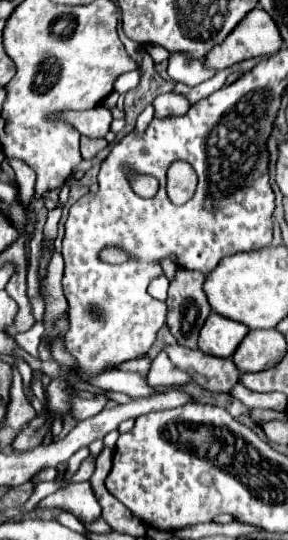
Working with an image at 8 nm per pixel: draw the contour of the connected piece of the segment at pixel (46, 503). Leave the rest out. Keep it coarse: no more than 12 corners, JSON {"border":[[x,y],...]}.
{"border":[[89,481],[41,500],[40,509],[65,509],[85,521],[101,515]]}

